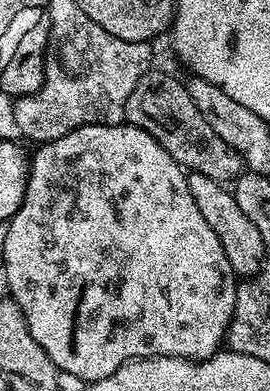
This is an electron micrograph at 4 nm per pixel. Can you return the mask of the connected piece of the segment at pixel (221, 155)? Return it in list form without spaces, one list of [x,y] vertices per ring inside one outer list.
[[[152,68],[145,72],[145,76],[141,76],[141,80],[137,80],[137,88],[129,92],[129,100],[125,104],[125,119],[130,125],[149,132],[149,136],[153,136],[153,140],[157,140],[157,144],[161,144],[161,148],[165,148],[165,152],[169,152],[169,156],[173,156],[173,160],[177,160],[177,164],[183,167],[184,171],[209,176],[209,180],[224,184],[234,183],[235,179],[244,173],[243,157],[233,148],[229,148],[225,140],[221,140],[221,136],[213,132],[213,128],[209,128],[205,116],[201,116],[197,104],[193,104],[193,96],[189,96],[186,85],[163,70]]]

